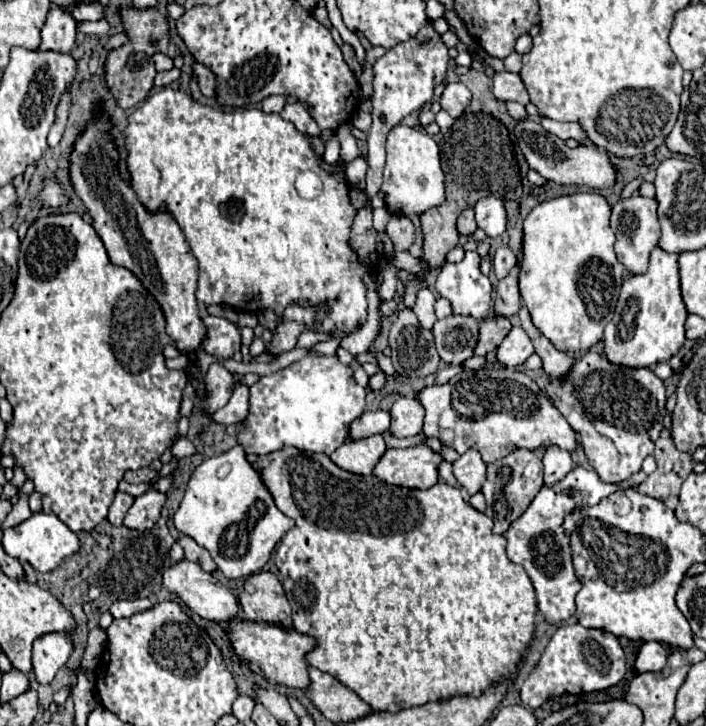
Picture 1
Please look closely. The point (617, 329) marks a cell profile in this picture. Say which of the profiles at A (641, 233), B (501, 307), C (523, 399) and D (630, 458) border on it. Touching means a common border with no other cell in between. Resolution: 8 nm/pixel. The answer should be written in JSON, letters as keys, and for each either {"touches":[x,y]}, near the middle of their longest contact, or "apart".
{"A":{"touches":[647,263]},"B":"apart","C":"apart","D":{"touches":[623,364]}}

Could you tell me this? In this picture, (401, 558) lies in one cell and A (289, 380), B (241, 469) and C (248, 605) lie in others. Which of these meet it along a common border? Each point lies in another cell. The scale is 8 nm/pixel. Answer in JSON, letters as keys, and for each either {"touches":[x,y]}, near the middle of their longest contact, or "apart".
{"A":{"touches":[288,447]},"B":{"touches":[274,501]},"C":{"touches":[287,599]}}

